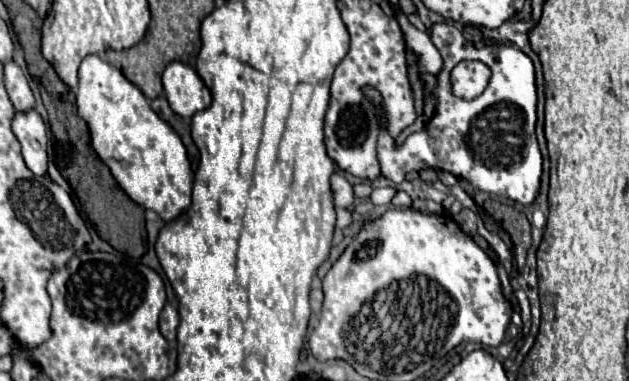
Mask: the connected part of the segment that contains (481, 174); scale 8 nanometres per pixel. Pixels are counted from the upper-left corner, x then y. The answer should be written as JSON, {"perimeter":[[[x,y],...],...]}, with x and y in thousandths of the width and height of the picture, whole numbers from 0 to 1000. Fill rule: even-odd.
{"perimeter":[[[696,58],[684,73],[684,105],[703,136],[706,178],[693,194],[690,304],[668,346],[658,346],[639,378],[630,378],[630,367],[614,346],[604,244],[590,226],[576,234],[582,257],[601,283],[604,304],[607,336],[599,373],[599,415],[607,462],[626,483],[636,483],[652,446],[712,446],[722,462],[744,472],[757,499],[846,541],[859,509],[862,467],[862,404],[852,367],[855,247],[846,157],[814,115],[757,126],[731,89],[731,79],[709,58]],[[734,157],[766,157],[782,178],[782,205],[773,236],[747,268],[725,257],[715,236],[715,184]],[[773,320],[782,325],[779,341],[769,336]]]}

